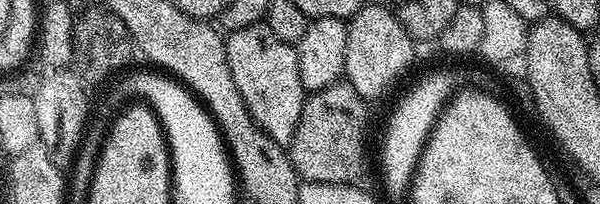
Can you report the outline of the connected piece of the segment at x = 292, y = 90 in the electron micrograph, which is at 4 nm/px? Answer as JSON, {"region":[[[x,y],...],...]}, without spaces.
{"region":[[[265,23],[227,32],[224,40],[228,69],[232,71],[232,79],[236,79],[236,87],[252,119],[268,136],[276,139],[276,143],[289,146],[290,140],[296,135],[300,111],[304,111],[308,96],[308,90],[302,86],[300,79],[297,48],[282,42],[273,33],[272,27]]]}

